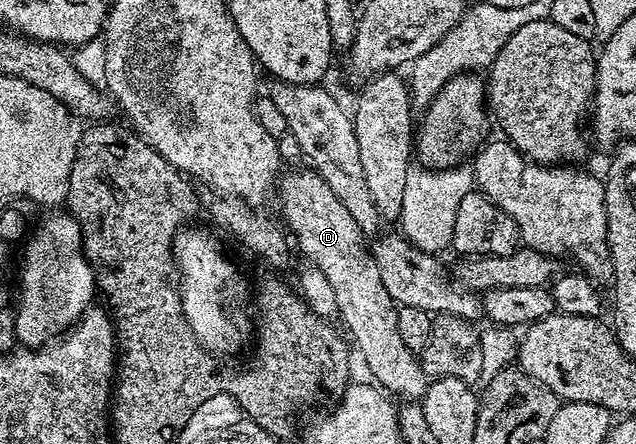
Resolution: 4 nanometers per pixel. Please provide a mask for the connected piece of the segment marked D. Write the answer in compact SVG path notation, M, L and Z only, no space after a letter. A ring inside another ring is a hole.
M304 166L301 172L286 172L279 177L274 196L280 199L280 212L288 223L287 231L295 247L300 247L301 254L308 259L305 261L326 274L338 301L339 323L348 327L347 335L355 351L360 351L369 374L373 376L369 377L385 393L401 396L401 401L419 401L430 380L420 367L417 353L408 349L398 335L398 306L390 294L386 294L386 286L382 286L378 262L372 256L369 241L364 241L367 240L366 233L354 218L350 218L350 210L338 202L338 194L326 186L319 172L308 166Z

